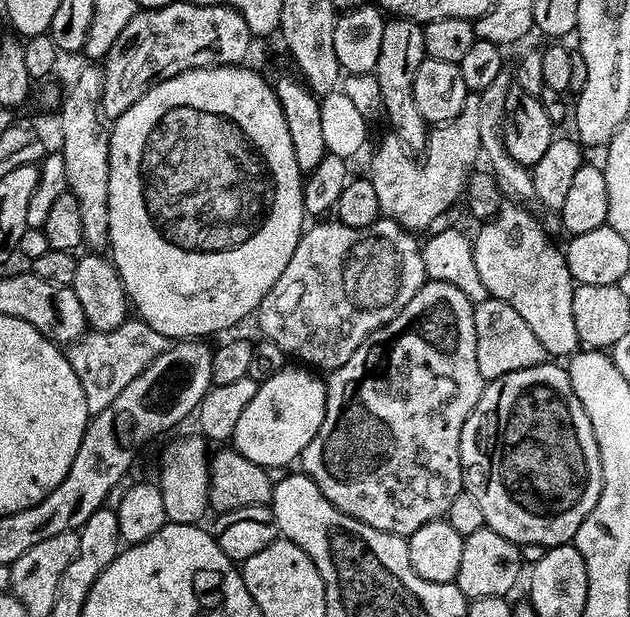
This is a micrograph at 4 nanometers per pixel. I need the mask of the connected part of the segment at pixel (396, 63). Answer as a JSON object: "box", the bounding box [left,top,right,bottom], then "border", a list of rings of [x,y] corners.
{"box":[374,17,430,151],"border":[[[396,17],[385,24],[382,51],[378,55],[374,74],[381,88],[382,112],[384,111],[392,124],[391,132],[409,151],[423,150],[430,132],[428,122],[422,119],[418,106],[414,104],[414,75],[418,75],[418,67],[422,67],[425,56],[424,25],[421,22],[410,21],[407,17]]]}

